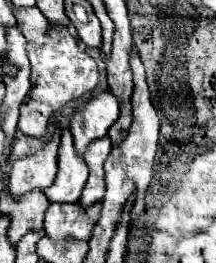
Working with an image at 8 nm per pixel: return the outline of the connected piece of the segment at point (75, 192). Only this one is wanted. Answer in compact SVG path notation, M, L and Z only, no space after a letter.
M64 130L60 148L58 148L58 174L56 174L54 184L46 188L44 194L50 202L76 204L86 184L86 178L88 178L88 166L74 152L70 130Z

